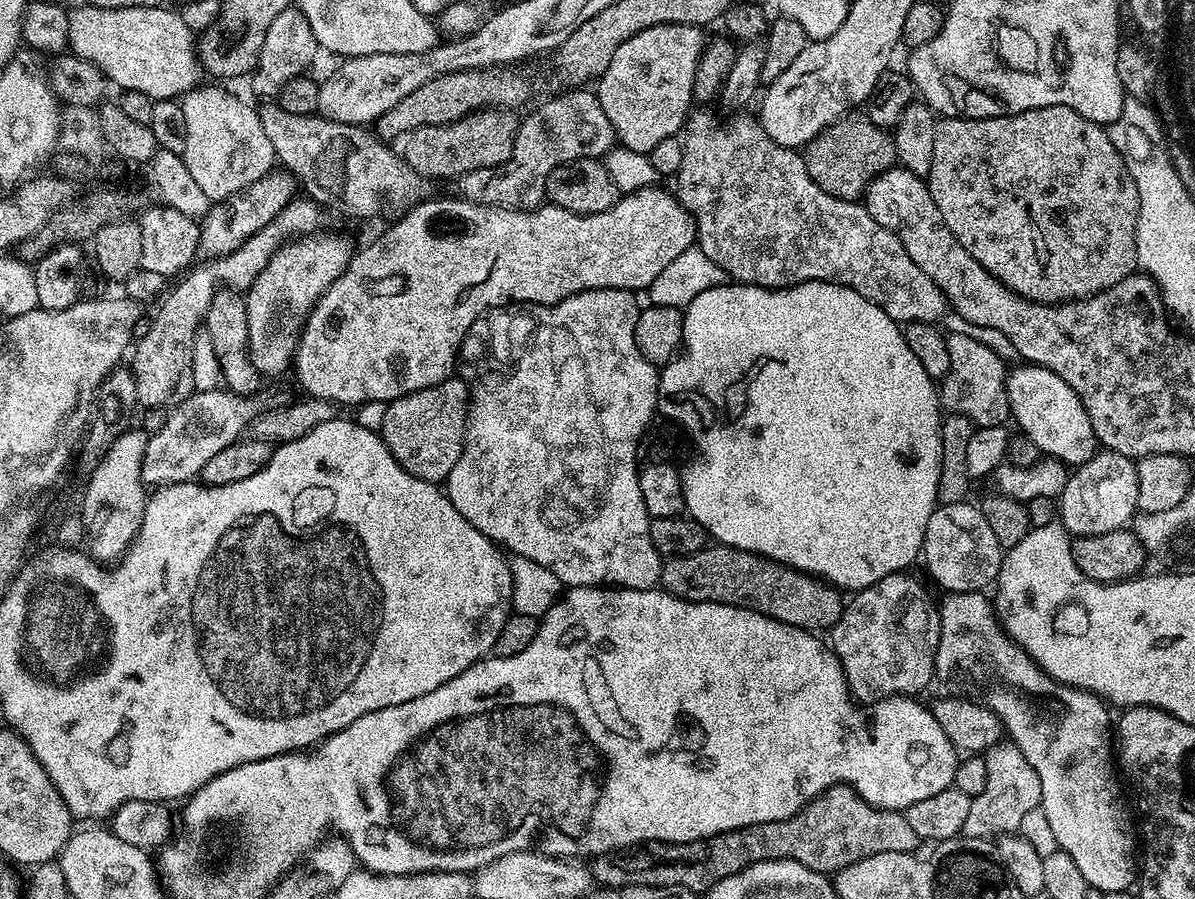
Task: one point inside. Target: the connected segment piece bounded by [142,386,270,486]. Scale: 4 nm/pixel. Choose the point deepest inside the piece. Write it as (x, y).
(205, 422)

